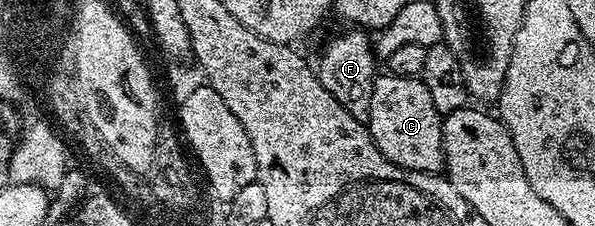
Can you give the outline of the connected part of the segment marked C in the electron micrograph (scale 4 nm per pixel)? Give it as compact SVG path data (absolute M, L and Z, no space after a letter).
M380 74L375 81L366 126L377 149L381 149L383 156L398 167L407 171L432 173L444 170L441 112L433 105L433 97L429 97L429 89L425 89L422 78L410 79L404 75Z

